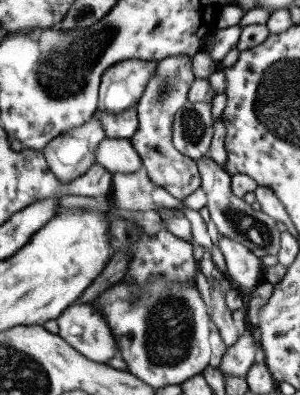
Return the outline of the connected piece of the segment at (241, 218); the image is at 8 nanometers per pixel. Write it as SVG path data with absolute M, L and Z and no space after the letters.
M208 153L196 160L200 175L199 188L206 197L203 214L210 218L220 237L229 237L240 243L257 258L264 255L276 255L279 250L280 232L275 227L274 219L261 211L254 211L242 198L235 197L230 190L230 175L221 167L215 165Z

